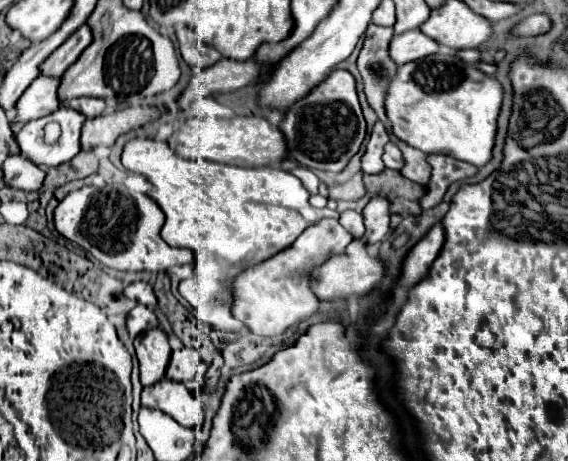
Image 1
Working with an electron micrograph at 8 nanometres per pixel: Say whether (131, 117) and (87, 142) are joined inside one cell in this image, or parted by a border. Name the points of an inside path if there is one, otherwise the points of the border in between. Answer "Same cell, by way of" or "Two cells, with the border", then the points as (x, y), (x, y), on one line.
Same cell, by way of (106, 122)

